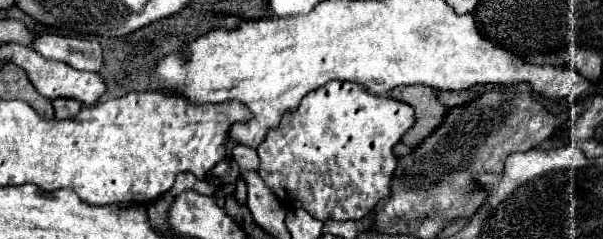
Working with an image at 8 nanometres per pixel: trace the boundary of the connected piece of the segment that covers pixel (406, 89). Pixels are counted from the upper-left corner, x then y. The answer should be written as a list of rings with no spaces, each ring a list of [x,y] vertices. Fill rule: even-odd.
[[[397,86],[389,92],[389,96],[393,96],[393,100],[401,100],[413,106],[415,110],[415,124],[401,138],[401,142],[411,148],[423,142],[423,138],[427,138],[427,134],[435,130],[435,126],[447,112],[447,106],[435,100],[435,90],[427,86]]]

